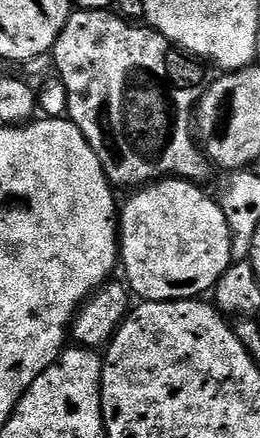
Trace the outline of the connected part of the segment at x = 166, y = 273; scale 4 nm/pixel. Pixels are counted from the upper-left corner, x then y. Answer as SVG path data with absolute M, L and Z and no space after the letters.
M165 178L158 182L151 183L150 186L144 186L136 189L135 194L127 203L121 206L121 221L119 222L119 233L121 235L121 270L127 273L125 277L126 285L129 287L132 295L136 299L144 302L180 302L186 298L199 298L206 292L214 291L215 285L221 280L221 276L233 264L231 257L231 238L229 224L226 222L225 212L218 201L215 202L202 190L202 185L185 178Z

